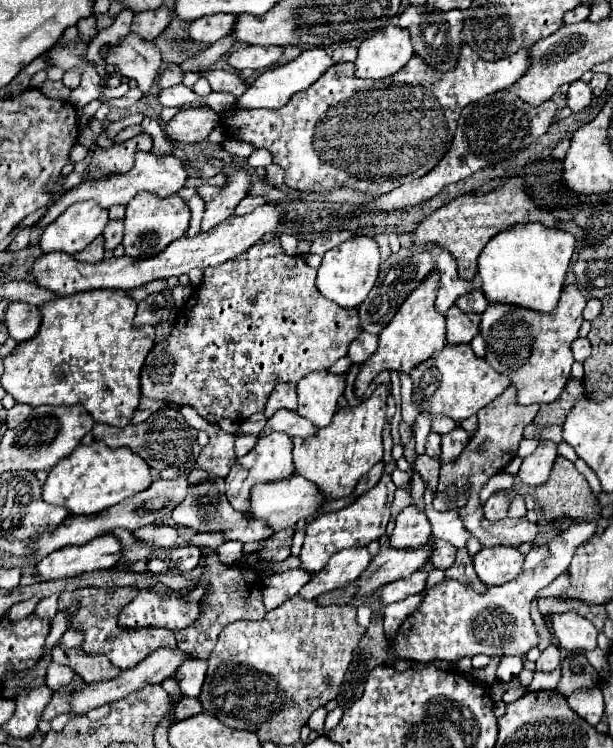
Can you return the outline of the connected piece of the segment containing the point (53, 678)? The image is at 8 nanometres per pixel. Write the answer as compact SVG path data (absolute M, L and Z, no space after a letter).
M51 662L49 668L47 668L47 686L53 688L53 690L57 690L57 688L61 688L61 684L67 684L73 676L75 674L67 666Z

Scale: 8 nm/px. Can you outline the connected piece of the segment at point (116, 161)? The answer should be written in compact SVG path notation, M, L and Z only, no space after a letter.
M137 134L131 140L125 140L121 144L113 144L107 150L97 148L95 158L89 164L87 178L95 180L97 176L107 176L109 172L127 172L133 168L133 152L145 150L149 152L153 148L153 140L149 134Z

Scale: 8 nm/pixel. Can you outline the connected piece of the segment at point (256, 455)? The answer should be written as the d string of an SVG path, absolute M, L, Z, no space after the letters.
M271 432L271 434L261 434L257 438L257 444L251 452L247 452L243 458L237 458L235 466L231 468L229 476L225 478L225 490L229 496L229 502L235 510L239 512L247 512L249 510L249 490L251 486L259 484L259 482L273 482L273 480L281 480L281 478L289 478L295 468L293 468L293 460L291 460L291 438L281 434L281 432Z

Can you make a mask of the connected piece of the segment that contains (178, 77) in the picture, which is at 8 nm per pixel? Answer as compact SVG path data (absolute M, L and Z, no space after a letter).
M169 64L165 68L165 72L161 74L161 80L159 80L159 86L161 88L171 88L171 86L177 86L183 82L183 68L177 66L177 64Z

